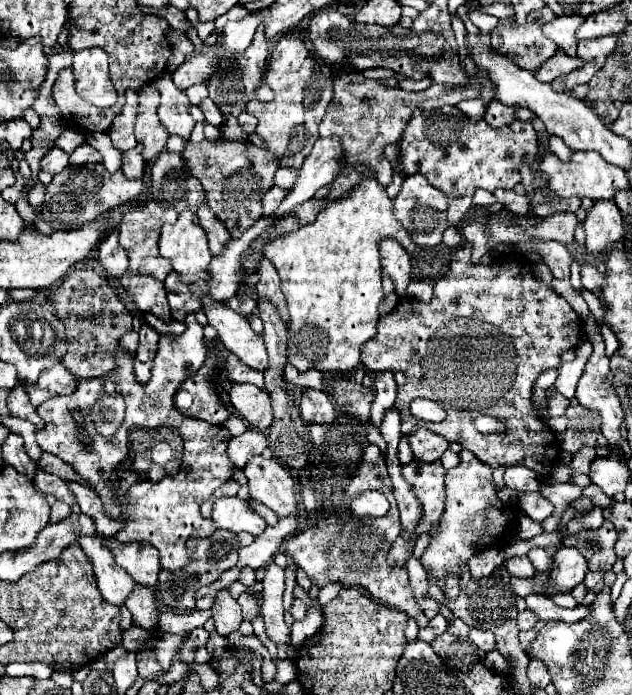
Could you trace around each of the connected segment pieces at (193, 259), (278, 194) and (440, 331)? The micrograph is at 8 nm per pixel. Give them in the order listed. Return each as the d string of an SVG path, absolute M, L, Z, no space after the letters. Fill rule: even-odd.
M181 212L175 224L161 228L159 252L167 258L183 282L209 280L209 244L207 234L193 220L191 212Z
M273 186L271 190L265 192L261 204L263 204L263 214L269 214L269 212L275 212L277 210L277 204L285 198L285 190L283 188L277 188Z
M463 244L453 254L449 272L435 284L435 296L431 302L403 298L391 314L383 316L377 324L377 334L361 350L361 362L372 372L402 371L407 374L407 382L399 388L395 400L395 406L401 406L403 414L403 436L407 436L413 426L425 426L449 442L459 442L465 450L473 452L491 468L521 464L535 470L541 478L547 478L559 458L559 442L555 432L551 432L551 428L533 414L531 390L543 370L559 368L561 354L579 344L583 336L583 320L559 294L533 276L531 264L525 258L503 258L503 264L483 266L471 264L469 256L469 244ZM415 398L441 402L447 410L447 418L441 424L421 424L421 420L409 412L409 402ZM479 414L503 420L507 430L497 434L481 434L473 426L473 420Z

